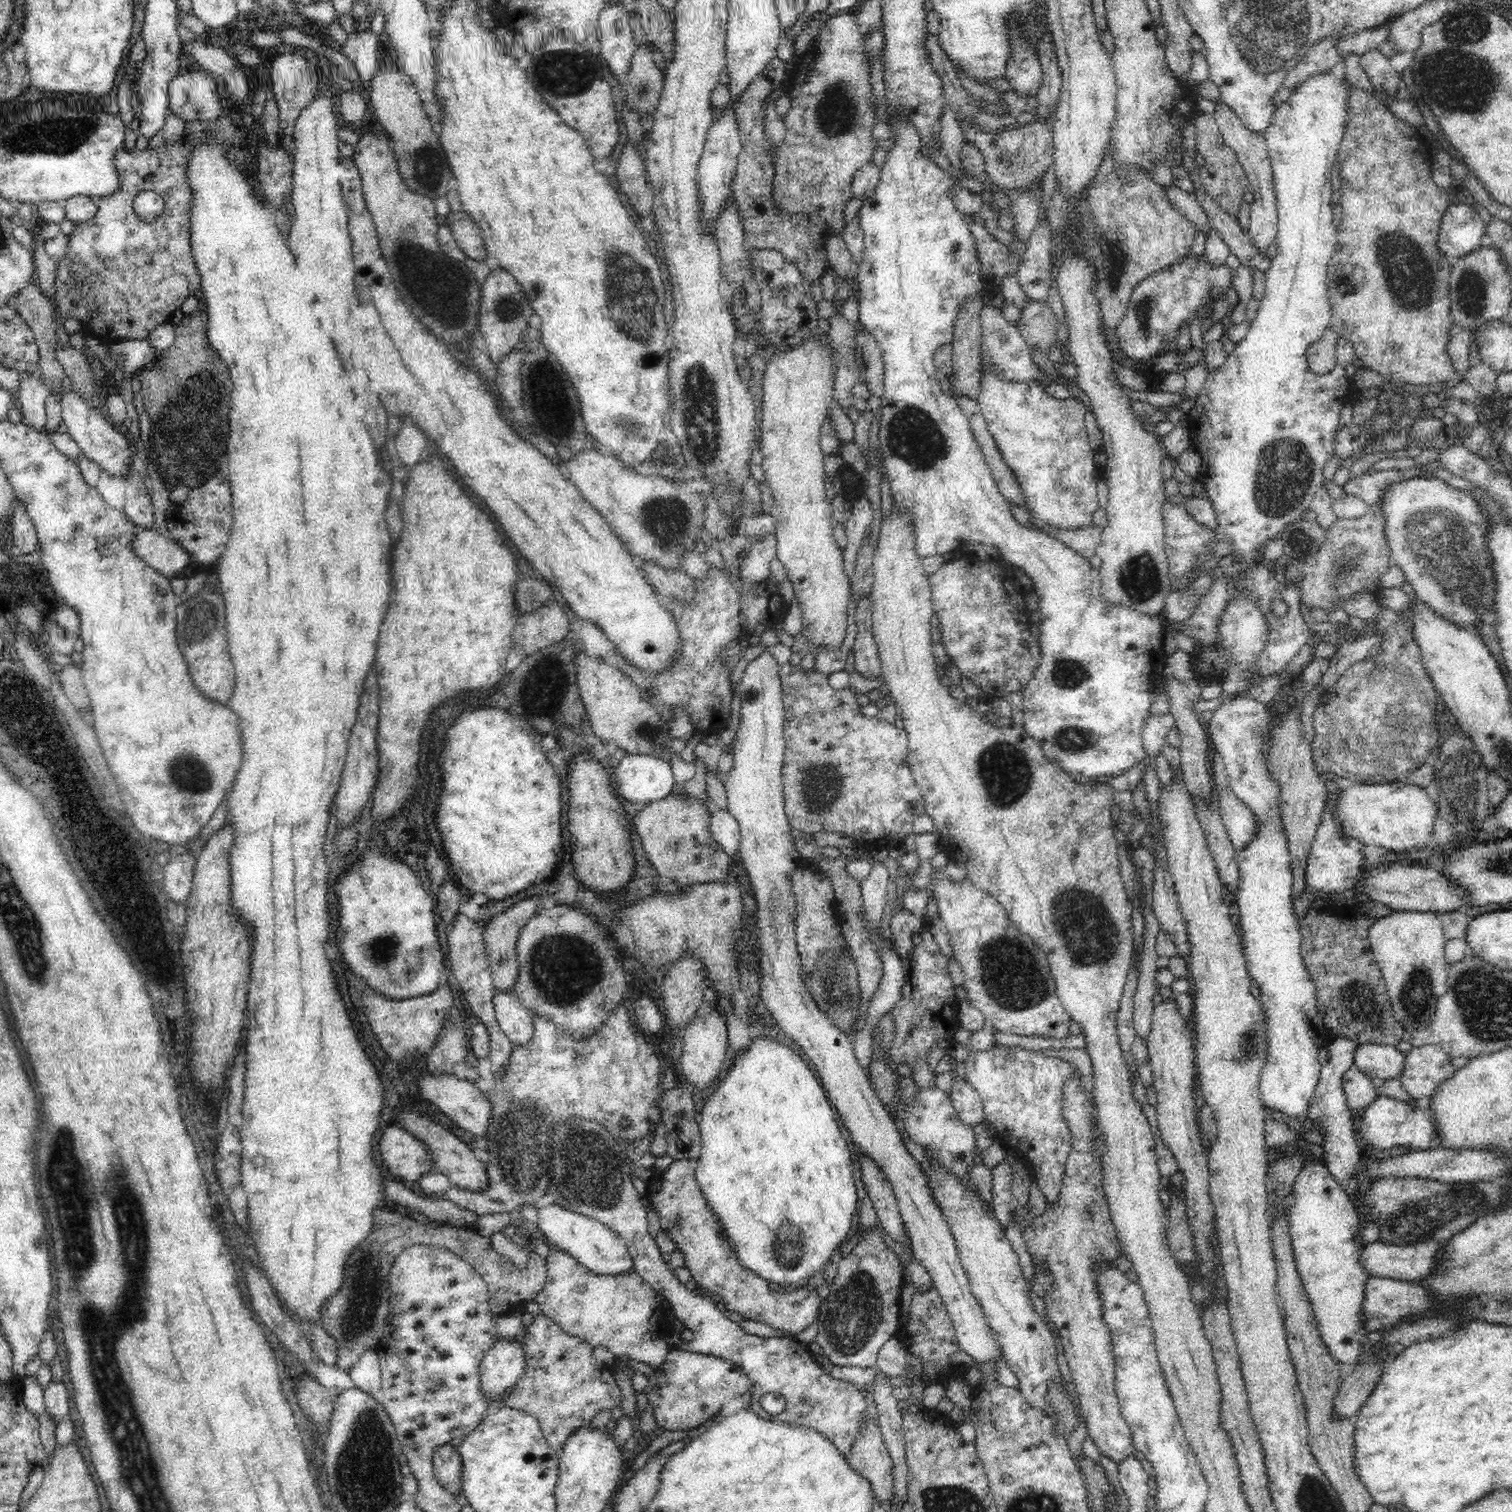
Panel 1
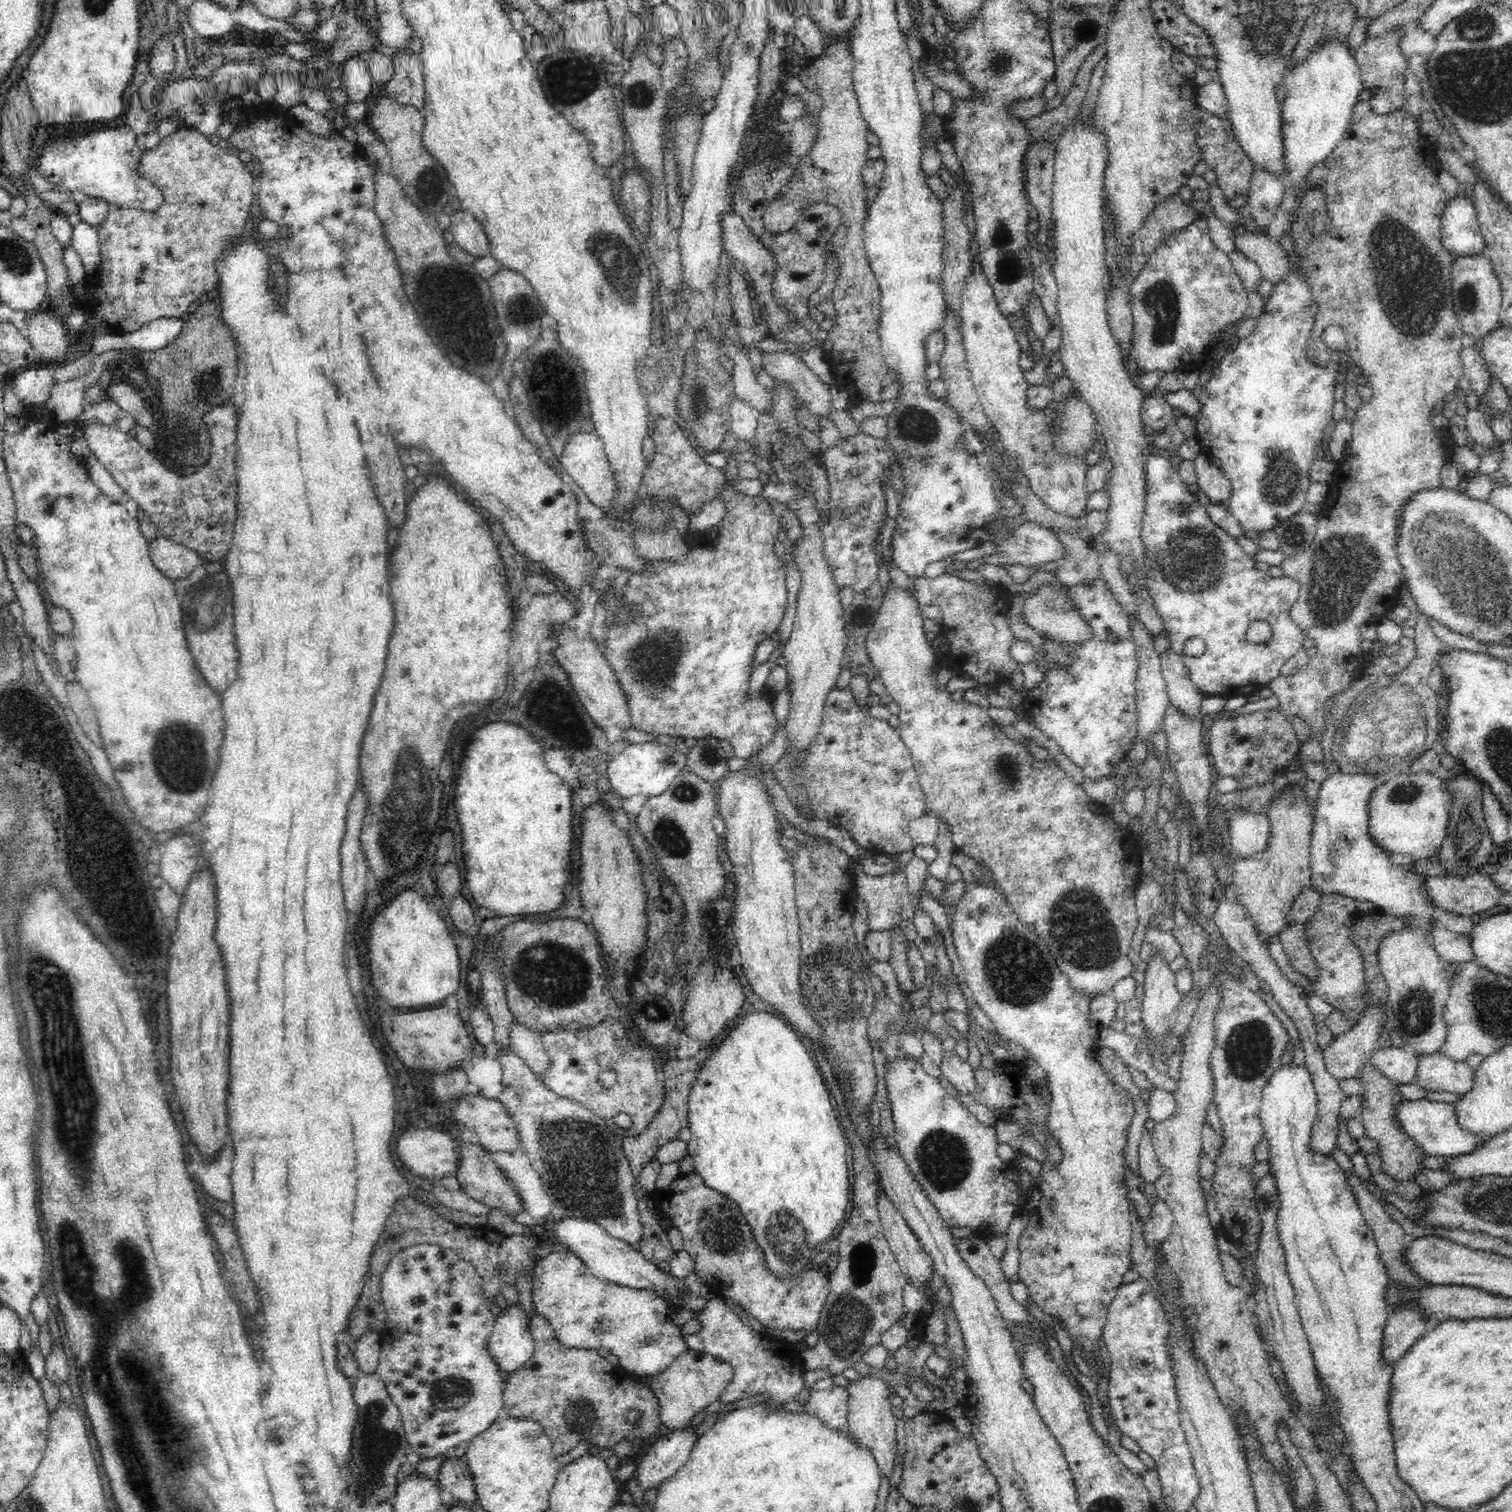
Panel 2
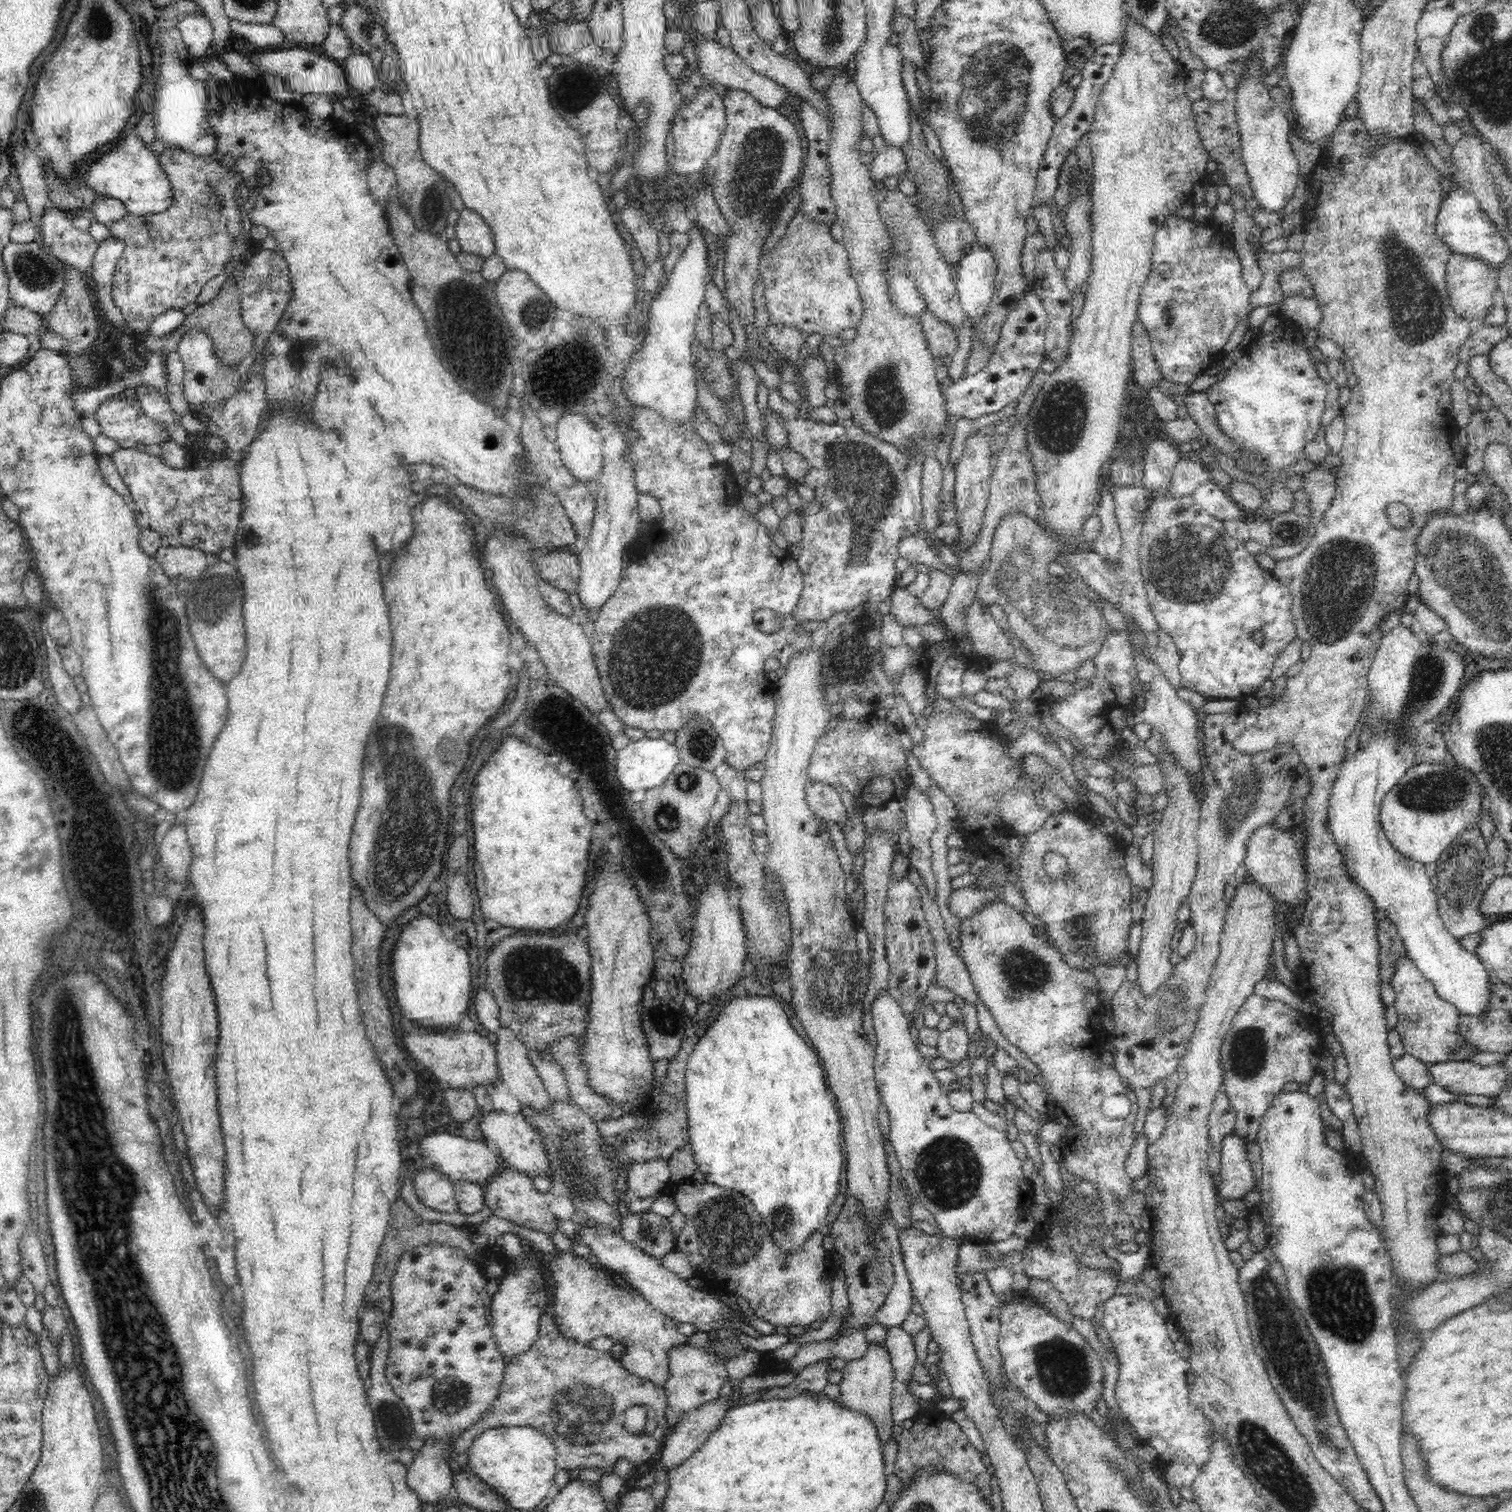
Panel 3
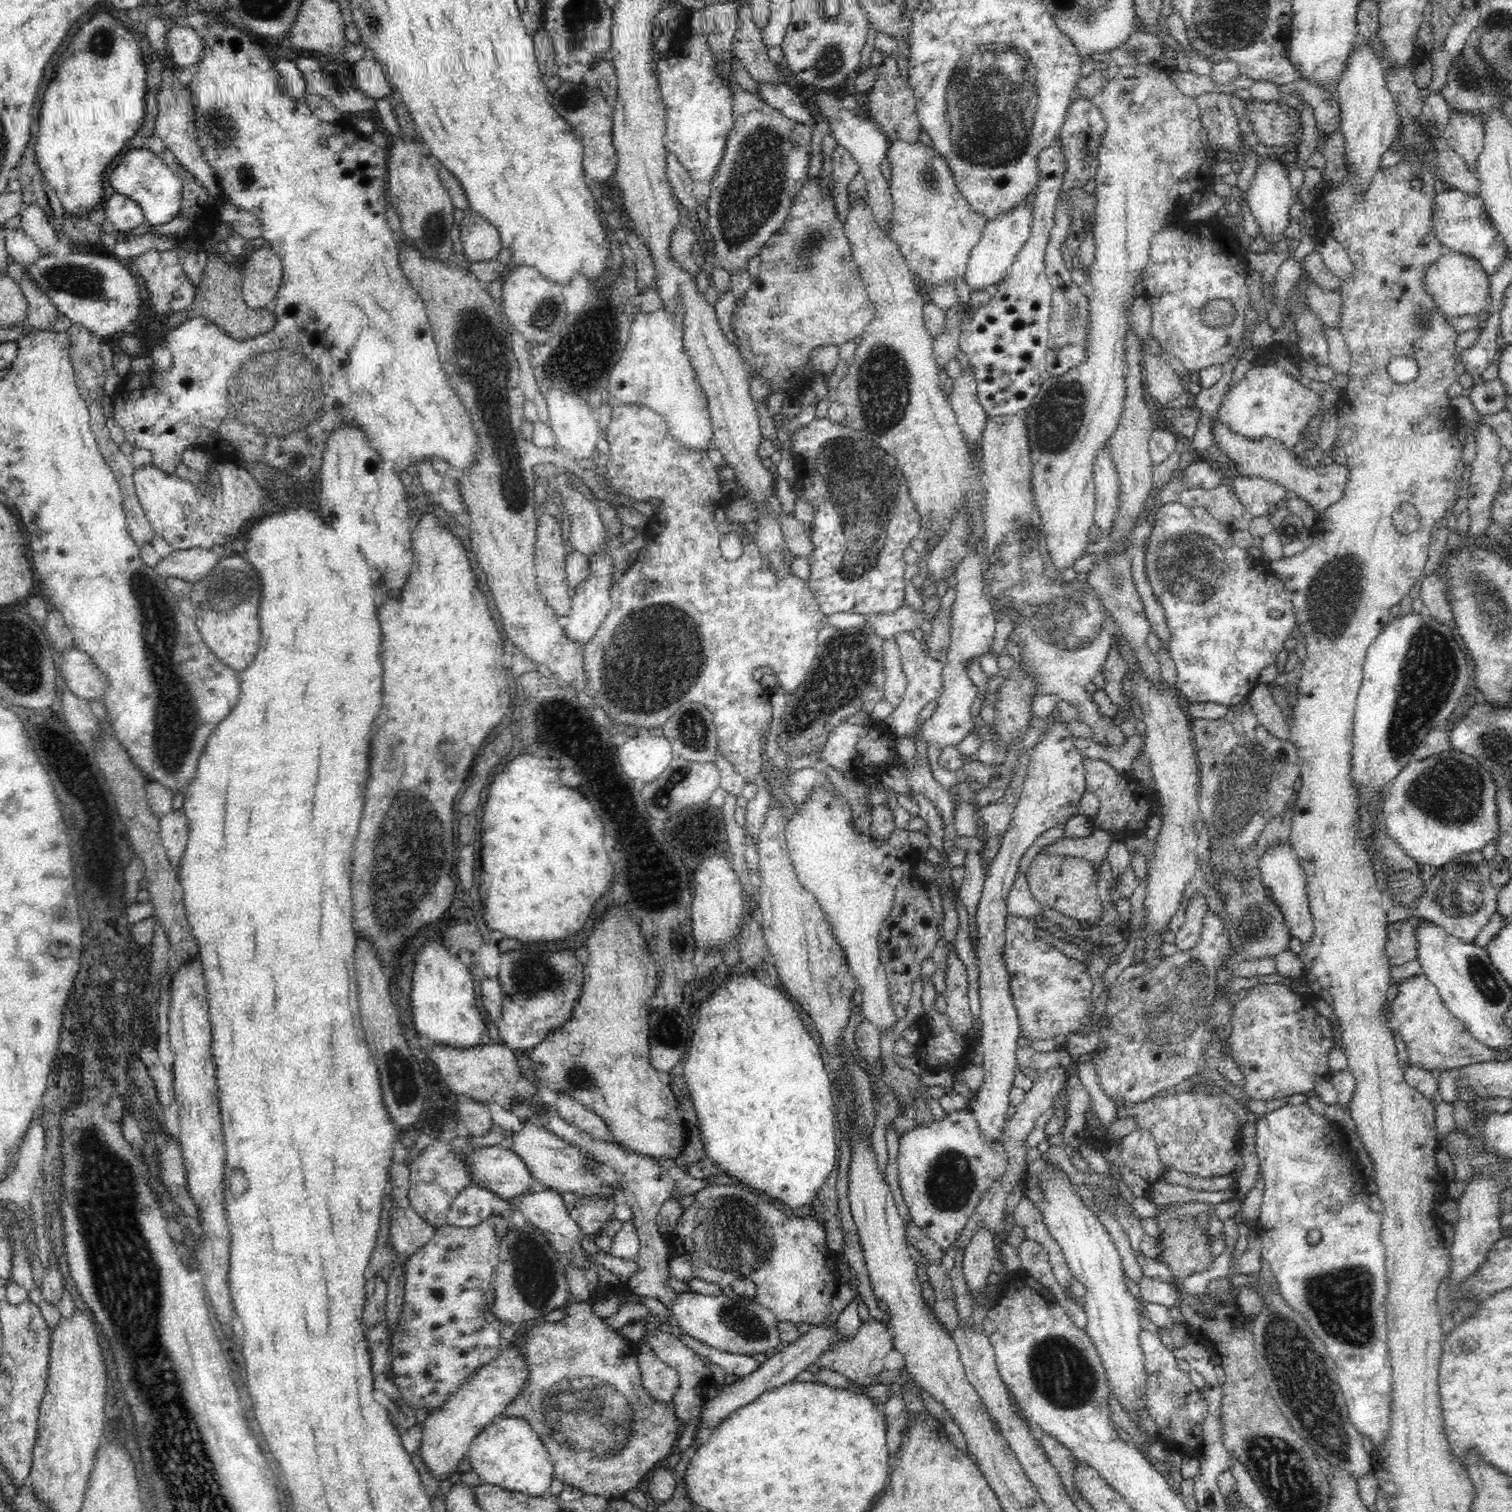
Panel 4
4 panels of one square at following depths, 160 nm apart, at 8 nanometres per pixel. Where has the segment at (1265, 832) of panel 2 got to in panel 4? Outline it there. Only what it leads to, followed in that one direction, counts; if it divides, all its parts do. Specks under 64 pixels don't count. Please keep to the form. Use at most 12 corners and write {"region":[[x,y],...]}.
{"region":[[1291,843],[1263,854],[1262,880],[1291,934],[1311,941],[1307,877]]}

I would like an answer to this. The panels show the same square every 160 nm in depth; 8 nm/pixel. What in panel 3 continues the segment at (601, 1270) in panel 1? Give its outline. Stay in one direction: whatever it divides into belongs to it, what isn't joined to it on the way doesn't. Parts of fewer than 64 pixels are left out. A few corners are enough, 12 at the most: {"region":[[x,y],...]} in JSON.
{"region":[[602,1225],[576,1240],[656,1310],[698,1330],[730,1312]]}

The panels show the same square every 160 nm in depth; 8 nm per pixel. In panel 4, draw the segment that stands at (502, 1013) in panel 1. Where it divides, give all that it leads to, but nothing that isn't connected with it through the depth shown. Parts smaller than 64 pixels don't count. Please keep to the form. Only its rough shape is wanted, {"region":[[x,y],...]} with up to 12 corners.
{"region":[[557,1093],[552,1108],[594,1138],[611,1140],[606,1121]]}

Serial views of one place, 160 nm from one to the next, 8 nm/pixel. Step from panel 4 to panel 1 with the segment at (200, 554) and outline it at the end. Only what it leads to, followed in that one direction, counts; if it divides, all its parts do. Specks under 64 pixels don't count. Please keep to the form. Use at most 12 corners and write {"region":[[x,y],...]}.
{"region":[[157,528],[139,529],[133,551],[171,579],[192,556]]}

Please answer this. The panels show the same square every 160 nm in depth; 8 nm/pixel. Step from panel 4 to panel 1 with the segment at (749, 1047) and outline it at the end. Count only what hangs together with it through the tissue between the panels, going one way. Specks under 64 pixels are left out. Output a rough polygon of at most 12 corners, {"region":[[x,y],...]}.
{"region":[[754,1038],[700,1107],[697,1181],[742,1266],[806,1285],[850,1235],[822,1083]]}

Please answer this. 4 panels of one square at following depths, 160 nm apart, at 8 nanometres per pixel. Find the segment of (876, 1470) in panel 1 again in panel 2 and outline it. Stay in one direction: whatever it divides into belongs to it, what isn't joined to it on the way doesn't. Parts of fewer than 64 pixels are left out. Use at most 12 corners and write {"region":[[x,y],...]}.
{"region":[[850,1380],[847,1429],[881,1476],[896,1464],[888,1384]]}

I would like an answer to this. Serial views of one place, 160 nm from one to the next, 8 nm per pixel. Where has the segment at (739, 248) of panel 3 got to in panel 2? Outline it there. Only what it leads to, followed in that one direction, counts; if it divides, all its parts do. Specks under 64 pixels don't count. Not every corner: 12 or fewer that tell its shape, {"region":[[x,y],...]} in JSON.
{"region":[[761,352],[762,368],[790,383],[818,417],[833,408],[831,384],[794,353]]}

